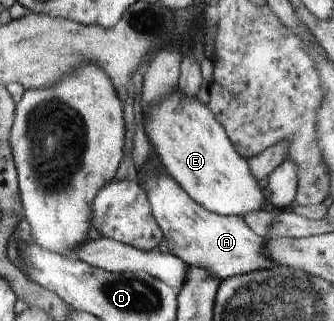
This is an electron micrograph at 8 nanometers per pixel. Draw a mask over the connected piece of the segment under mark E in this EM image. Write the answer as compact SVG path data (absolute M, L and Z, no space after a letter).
M175 90L148 111L144 132L163 169L209 211L243 218L251 211L270 208L248 161L235 151L213 112L195 96Z

